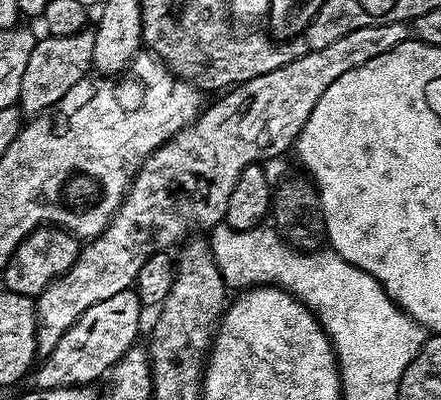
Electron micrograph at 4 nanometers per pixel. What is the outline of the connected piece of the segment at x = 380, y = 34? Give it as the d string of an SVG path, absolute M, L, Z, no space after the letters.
M404 21L359 27L359 31L343 35L343 39L335 39L331 47L323 47L323 51L311 51L275 71L267 71L267 75L234 85L232 89L222 92L214 105L206 104L190 125L180 129L141 164L141 170L133 177L108 227L99 236L86 240L73 266L35 298L38 354L55 351L55 343L63 339L65 332L81 318L87 307L95 307L95 303L111 299L111 295L119 295L119 291L133 289L139 267L143 267L151 255L172 250L172 245L180 246L190 235L200 234L197 233L200 229L212 231L222 224L227 215L231 191L235 191L235 183L239 183L239 175L245 168L264 162L264 157L277 157L288 149L290 152L296 146L297 136L303 131L311 111L315 111L315 103L319 103L323 91L327 91L327 87L331 87L339 75L347 75L347 71L363 67L367 59L375 59L375 55L383 55L399 47L399 43L410 40L410 37L410 26Z

